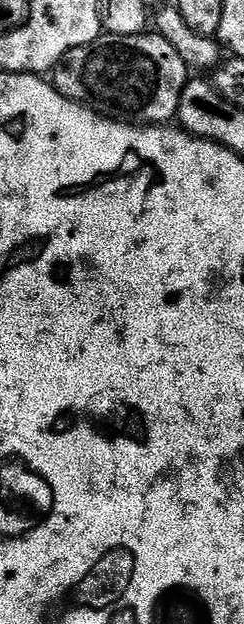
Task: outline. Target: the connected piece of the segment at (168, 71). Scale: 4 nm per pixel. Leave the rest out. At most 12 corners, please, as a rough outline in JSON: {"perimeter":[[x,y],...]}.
{"perimeter":[[156,31],[102,35],[51,70],[67,99],[163,125],[191,80]]}

